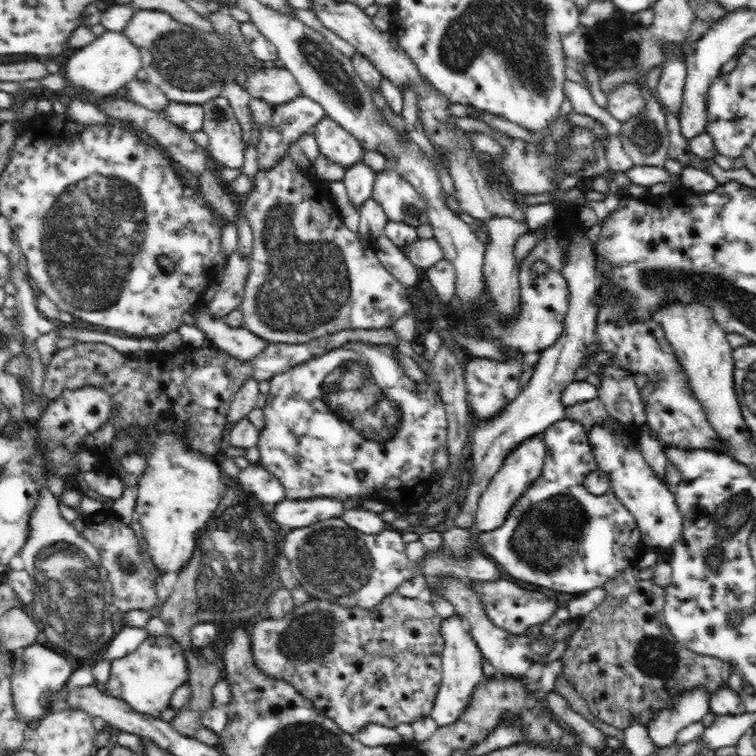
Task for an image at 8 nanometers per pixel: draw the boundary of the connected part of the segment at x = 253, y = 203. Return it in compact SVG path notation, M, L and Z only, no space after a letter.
M282 158L274 168L270 170L259 170L254 176L254 188L252 192L244 195L239 199L240 209L246 214L246 219L250 222L250 227L254 233L253 247L249 259L249 272L245 285L245 292L242 303L240 304L240 312L242 312L244 327L250 332L256 334L261 339L267 340L269 343L288 343L288 344L304 344L309 340L319 336L331 335L335 332L350 328L356 329L379 329L382 327L391 327L398 318L402 318L404 314L417 313L418 302L420 299L419 291L423 290L420 284L426 277L420 274L418 284L412 288L404 288L402 284L380 263L376 257L376 249L374 243L364 240L359 232L352 232L343 222L341 214L334 205L333 198L328 192L328 183L320 180L318 176L308 176L304 174L292 158Z

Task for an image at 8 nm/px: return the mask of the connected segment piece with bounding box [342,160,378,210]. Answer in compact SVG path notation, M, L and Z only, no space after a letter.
M363 160L346 170L342 181L346 185L350 201L359 210L361 204L372 197L377 174L370 166L366 166Z

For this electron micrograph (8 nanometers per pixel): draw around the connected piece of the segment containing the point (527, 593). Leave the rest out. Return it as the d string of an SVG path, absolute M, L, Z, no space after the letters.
M498 579L495 581L469 581L471 588L480 597L486 616L499 628L512 634L527 634L534 631L541 624L547 623L549 618L558 609L556 603L548 596L532 590L522 590L522 587L507 581Z

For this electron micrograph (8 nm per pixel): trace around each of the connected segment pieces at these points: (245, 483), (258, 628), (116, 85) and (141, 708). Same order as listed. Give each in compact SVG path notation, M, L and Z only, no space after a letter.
M250 463L247 468L240 469L235 482L264 504L278 504L285 499L284 487L280 480L260 463Z
M398 592L386 595L374 608L364 609L364 607L346 607L344 605L332 603L332 601L322 600L318 598L310 598L304 604L295 606L287 615L282 618L270 617L263 619L252 626L252 655L254 655L254 663L266 676L270 676L278 681L285 681L300 692L305 698L308 698L317 710L323 713L323 716L336 721L336 724L347 732L355 735L364 725L370 723L380 724L388 728L395 728L400 723L410 723L420 718L431 716L436 694L440 692L440 684L442 684L443 671L441 670L441 657L445 643L441 636L443 618L433 607L431 601L427 599L415 599L400 596Z
M106 30L90 44L77 49L75 53L65 58L62 70L66 71L66 81L70 80L73 86L88 92L88 96L94 96L96 98L94 104L97 104L104 97L116 95L117 90L136 78L142 68L140 49L128 39L124 31Z
M164 634L149 637L135 652L112 661L110 678L102 692L127 703L132 711L160 718L162 712L171 708L169 703L176 688L188 680L189 667L183 649Z

